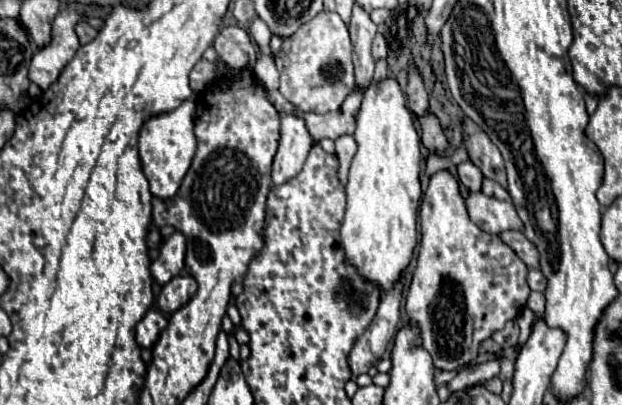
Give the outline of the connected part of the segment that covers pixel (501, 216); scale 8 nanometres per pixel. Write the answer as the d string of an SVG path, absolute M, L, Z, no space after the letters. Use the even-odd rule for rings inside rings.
M469 193L465 197L467 211L471 221L487 233L501 233L507 229L523 231L523 223L515 213L511 201L499 201L495 197L487 197L483 193Z

